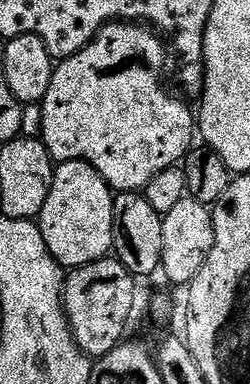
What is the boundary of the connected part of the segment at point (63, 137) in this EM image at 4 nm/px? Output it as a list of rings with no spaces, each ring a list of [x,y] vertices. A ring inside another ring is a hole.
[[[114,20],[108,22],[82,50],[75,52],[69,58],[60,59],[56,63],[51,76],[51,88],[47,88],[45,101],[40,103],[41,111],[43,112],[40,139],[49,150],[54,163],[86,162],[91,168],[95,168],[95,172],[99,172],[99,176],[103,176],[103,180],[108,184],[110,190],[114,192],[141,192],[144,191],[145,185],[151,179],[159,176],[159,172],[178,165],[184,159],[195,142],[195,114],[194,111],[192,114],[179,99],[172,98],[165,91],[164,84],[161,83],[161,73],[165,70],[165,50],[167,54],[167,46],[163,41],[162,35],[154,32],[148,25]]]

